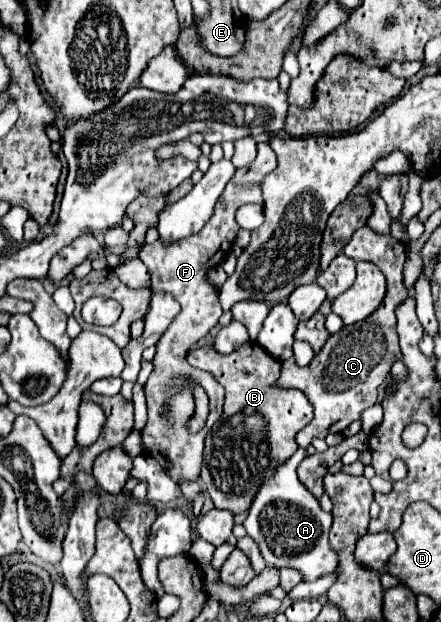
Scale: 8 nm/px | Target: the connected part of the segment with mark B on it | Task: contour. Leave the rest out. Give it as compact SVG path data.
M256 341L244 343L242 347L238 347L236 351L228 353L228 355L216 353L214 347L198 347L188 353L188 361L190 361L190 365L210 371L220 381L220 385L226 389L224 413L222 413L222 419L220 419L218 431L216 431L218 435L208 433L208 437L206 437L200 479L216 507L228 509L232 513L248 511L258 489L266 481L270 481L274 471L284 461L288 461L294 455L294 451L298 449L294 437L302 427L306 427L312 421L312 415L314 415L312 403L308 401L308 397L304 393L300 393L296 389L276 389L274 387L276 373L280 373L280 361L276 361L274 357L268 357L268 353L264 353L264 349L260 349L260 345Z

